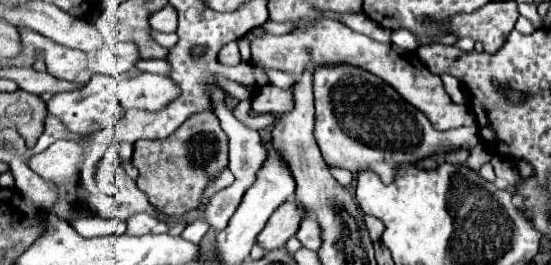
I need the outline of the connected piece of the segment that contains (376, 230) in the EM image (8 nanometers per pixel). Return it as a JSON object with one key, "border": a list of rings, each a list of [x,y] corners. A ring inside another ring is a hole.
{"border":[[[364,216],[364,224],[366,224],[368,232],[370,232],[370,238],[372,238],[374,242],[380,240],[380,236],[382,236],[382,232],[384,232],[384,224],[378,222],[378,220],[374,220],[374,218],[370,218],[370,216]]]}

